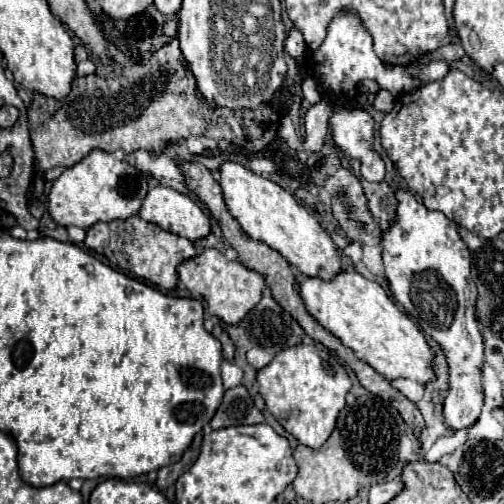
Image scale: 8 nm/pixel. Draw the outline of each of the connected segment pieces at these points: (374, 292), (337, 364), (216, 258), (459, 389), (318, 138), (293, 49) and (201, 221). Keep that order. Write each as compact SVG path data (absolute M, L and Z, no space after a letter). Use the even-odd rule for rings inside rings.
M341 269L331 281L323 281L319 277L307 277L303 281L303 275L297 275L295 289L303 297L311 317L385 379L409 377L423 385L435 377L431 369L433 351L423 333L407 313L397 309L393 299L377 281L365 279L355 269Z
M295 345L285 351L279 351L269 365L257 371L257 383L259 383L259 393L265 399L265 405L271 415L275 415L279 421L283 421L283 427L299 439L299 443L307 447L321 447L327 437L331 435L339 411L345 407L345 395L351 389L351 379L343 367L343 363L329 351L321 349L317 345ZM295 409L299 415L297 419L289 417L289 411Z
M205 249L193 259L179 263L177 273L179 283L183 283L193 297L201 295L207 303L207 311L227 325L239 323L259 303L261 293L265 289L265 279L257 271L247 269L239 261L227 261L217 249Z
M405 189L395 191L397 197L397 219L387 233L383 233L383 265L389 277L389 289L405 311L421 325L421 329L441 345L449 363L449 391L445 395L445 425L453 431L473 425L481 413L483 387L481 387L481 365L483 365L483 337L475 319L477 289L469 269L469 249L457 233L457 225L439 211L429 211L425 205Z
M321 99L319 103L311 105L303 117L305 121L305 143L303 143L303 149L307 153L313 153L313 151L321 151L323 147L323 141L329 133L329 115L331 115L331 109L333 105L327 101L327 99Z
M291 29L289 31L289 35L287 35L287 39L285 39L285 51L291 55L291 57L301 57L303 53L305 53L305 41L303 41L303 35L301 35L301 31L299 29Z
M157 185L149 189L141 203L139 217L189 241L209 235L209 219L201 207L171 187Z

